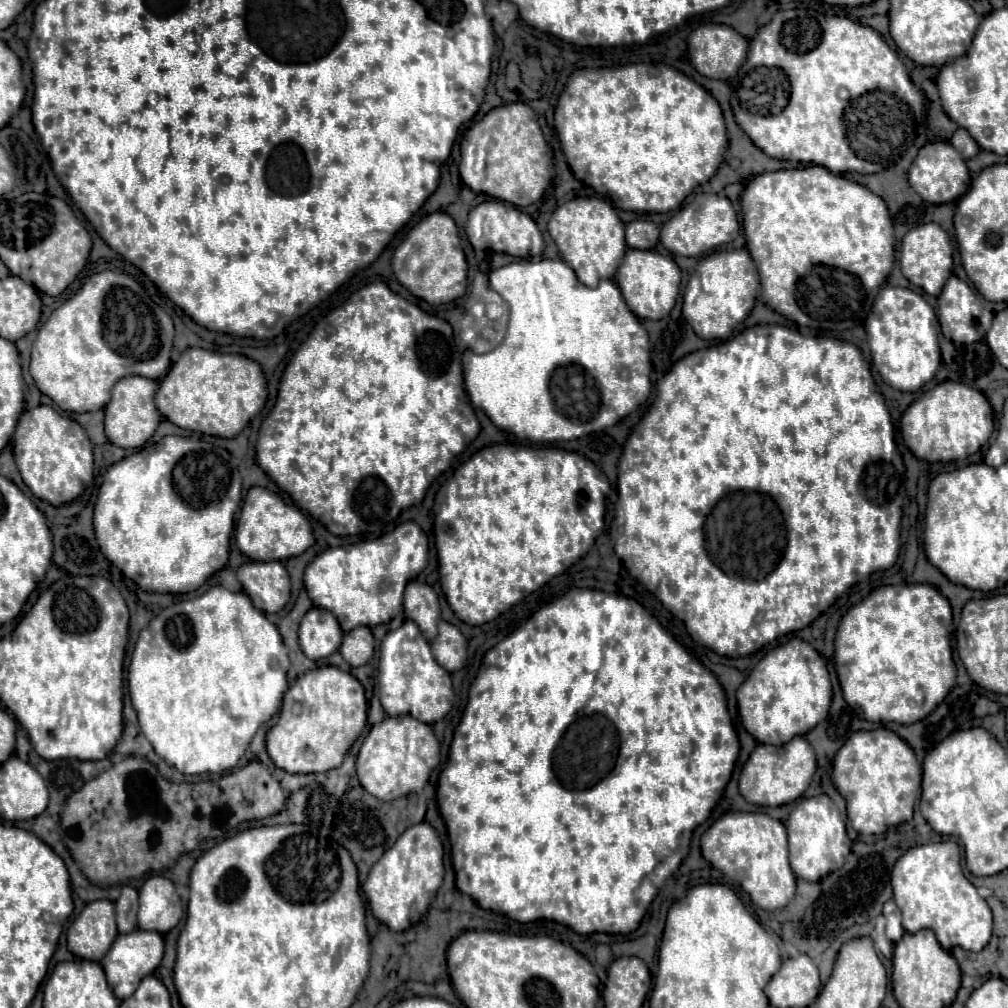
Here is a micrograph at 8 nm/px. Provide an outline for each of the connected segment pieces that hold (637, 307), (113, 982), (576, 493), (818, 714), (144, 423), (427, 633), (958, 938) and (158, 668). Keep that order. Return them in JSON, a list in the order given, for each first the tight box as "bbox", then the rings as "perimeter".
[{"bbox":[616,249,680,319],"perimeter":[[[628,249],[626,257],[616,273],[616,283],[628,303],[628,307],[640,317],[640,319],[662,319],[666,317],[678,297],[680,291],[680,269],[674,263],[672,257],[660,255],[658,251],[640,251],[640,249]]]},{"bbox":[102,929,164,999],"perimeter":[[[134,929],[132,933],[118,935],[118,939],[112,943],[110,951],[102,959],[102,967],[106,971],[106,977],[108,977],[108,983],[110,983],[110,987],[114,991],[114,995],[118,999],[130,997],[136,991],[142,977],[150,975],[160,965],[162,955],[164,955],[164,939],[156,931]]]},{"bbox":[433,443,606,625],"perimeter":[[[510,443],[490,445],[490,447],[480,449],[461,464],[437,492],[433,506],[436,519],[434,535],[436,549],[438,549],[438,561],[440,561],[440,583],[442,583],[442,591],[446,593],[446,599],[452,611],[456,613],[456,617],[466,621],[468,625],[488,623],[496,619],[500,613],[514,607],[518,601],[522,601],[530,593],[530,587],[542,587],[556,575],[564,573],[574,561],[584,557],[588,549],[594,545],[596,535],[604,525],[604,489],[606,489],[606,479],[602,471],[590,459],[574,451],[564,451],[564,449],[554,449],[554,447],[532,449],[532,447],[516,447]]]},{"bbox":[738,639,832,745],"perimeter":[[[790,639],[770,649],[740,685],[738,711],[746,731],[760,743],[782,745],[796,735],[806,735],[828,715],[832,687],[824,659],[804,639]]]},{"bbox":[104,375,162,449],"perimeter":[[[140,375],[124,377],[114,385],[112,399],[104,409],[106,437],[110,439],[110,443],[124,447],[124,449],[134,449],[134,447],[142,447],[156,433],[156,429],[162,421],[162,415],[154,407],[154,391],[156,389],[158,389],[158,381],[146,379]]]},{"bbox":[404,581,440,641],"perimeter":[[[410,581],[404,591],[404,611],[406,611],[406,617],[420,627],[422,635],[428,641],[436,637],[440,605],[438,605],[438,595],[430,585]]]},{"bbox":[890,841,992,951],"perimeter":[[[954,841],[930,843],[908,849],[894,865],[890,875],[890,885],[894,891],[894,901],[902,911],[902,927],[910,933],[920,929],[932,929],[940,945],[950,951],[952,947],[962,947],[968,951],[980,951],[992,935],[992,913],[988,903],[978,895],[976,887],[964,877],[960,867],[960,847]]]},{"bbox":[127,585,290,775],"perimeter":[[[220,585],[208,589],[204,595],[198,595],[190,601],[182,601],[182,603],[174,603],[172,607],[166,607],[164,611],[160,611],[160,615],[156,615],[150,625],[146,629],[142,629],[136,649],[132,653],[132,661],[127,669],[127,686],[130,689],[130,697],[132,697],[132,705],[138,713],[138,723],[142,733],[146,735],[146,739],[152,743],[154,751],[168,763],[174,765],[178,771],[188,773],[188,775],[198,775],[198,773],[222,773],[230,767],[234,767],[238,763],[238,759],[244,755],[250,739],[254,737],[254,733],[258,731],[258,727],[266,721],[272,719],[272,715],[280,709],[282,705],[282,695],[288,687],[286,683],[286,671],[290,667],[288,661],[288,653],[286,647],[282,643],[282,637],[278,633],[278,629],[262,615],[262,611],[254,609],[254,605],[250,603],[250,597],[242,591],[232,593]]]}]

